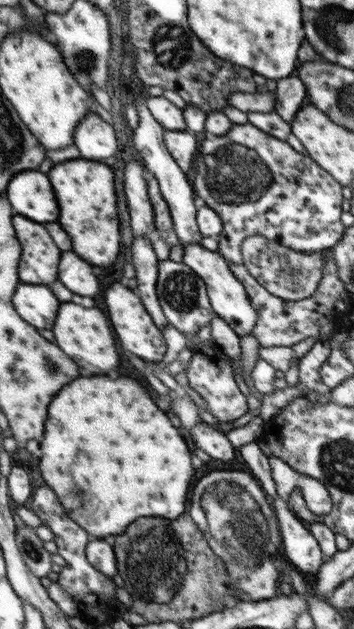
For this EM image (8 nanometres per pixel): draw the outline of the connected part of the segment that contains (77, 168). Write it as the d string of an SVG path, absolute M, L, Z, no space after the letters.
M72 159L58 163L48 175L54 179L54 187L58 187L58 199L62 199L62 227L70 235L74 251L98 267L116 263L120 253L120 223L114 171L102 161L96 163L86 159Z

